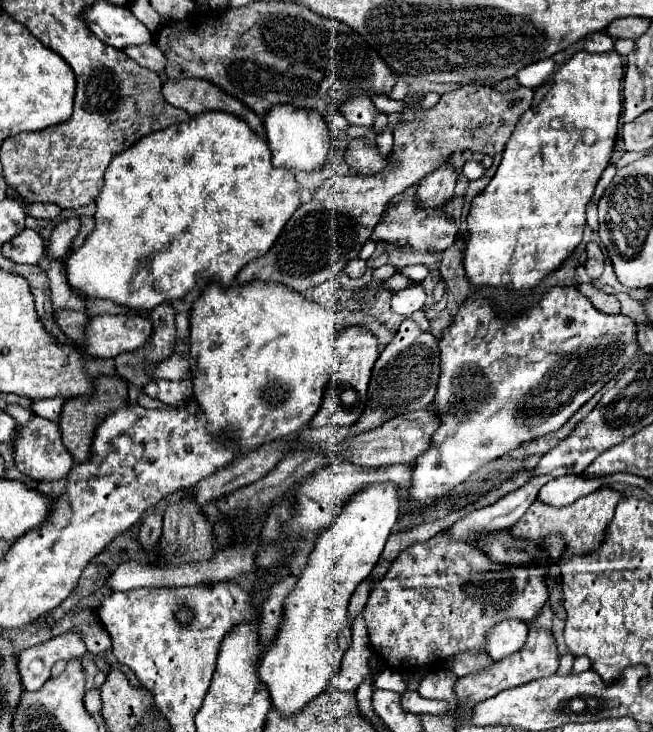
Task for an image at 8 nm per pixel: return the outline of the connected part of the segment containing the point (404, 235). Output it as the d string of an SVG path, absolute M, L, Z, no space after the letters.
M396 196L388 208L386 208L386 216L380 220L380 224L374 228L372 238L378 242L394 242L394 244L408 244L414 248L436 248L436 250L446 250L448 246L452 246L454 238L456 238L456 228L450 222L448 216L442 214L442 210L432 210L432 212L424 212L424 210L416 210L414 208L414 196Z

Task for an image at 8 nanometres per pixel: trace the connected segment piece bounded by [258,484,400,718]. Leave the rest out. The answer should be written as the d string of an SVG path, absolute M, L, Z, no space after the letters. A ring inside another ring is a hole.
M374 484L360 490L336 516L332 526L316 538L308 566L284 602L284 622L278 638L258 666L258 678L268 688L272 706L280 716L296 716L312 698L332 686L334 676L340 672L344 652L350 646L352 632L346 624L348 600L380 560L386 540L396 528L398 514L400 502L396 486Z

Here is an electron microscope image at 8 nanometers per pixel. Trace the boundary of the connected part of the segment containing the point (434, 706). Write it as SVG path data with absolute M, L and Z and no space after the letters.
M404 692L402 694L402 708L406 712L430 712L430 714L444 714L446 702L436 700L422 700L418 692Z

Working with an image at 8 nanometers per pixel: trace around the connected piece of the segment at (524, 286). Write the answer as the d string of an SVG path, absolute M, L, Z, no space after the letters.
M576 52L554 72L550 90L544 98L540 102L532 102L532 106L520 116L520 122L502 152L502 162L494 178L472 200L466 218L468 240L464 250L464 270L466 280L472 286L504 288L524 298L574 254L582 242L586 206L592 200L602 172L610 164L610 154L614 150L622 112L622 76L624 60L618 52Z

